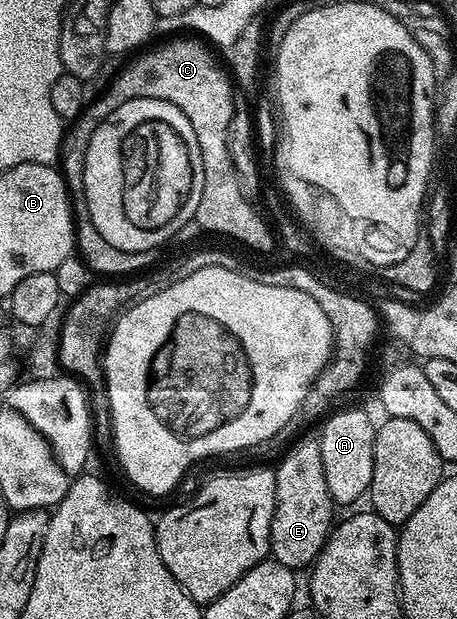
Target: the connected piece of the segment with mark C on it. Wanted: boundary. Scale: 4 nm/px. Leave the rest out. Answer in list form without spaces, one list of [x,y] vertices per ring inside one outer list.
[[[199,38],[169,39],[172,39],[169,43],[149,46],[133,54],[104,91],[85,106],[80,116],[71,120],[70,127],[74,130],[92,127],[92,123],[101,123],[106,117],[110,117],[110,113],[114,113],[118,105],[126,105],[126,101],[135,99],[170,101],[170,105],[178,105],[178,109],[186,113],[186,121],[190,121],[194,137],[198,137],[198,149],[202,149],[202,201],[198,201],[195,226],[200,231],[213,231],[229,240],[240,235],[237,244],[248,239],[245,248],[250,243],[256,243],[256,253],[266,253],[272,247],[272,227],[268,221],[260,223],[260,219],[252,213],[252,201],[242,195],[240,175],[236,171],[229,147],[229,132],[233,128],[233,115],[238,108],[238,103],[232,100],[233,80],[228,80],[229,72],[222,66],[221,60],[216,60],[211,55],[213,52]]]

